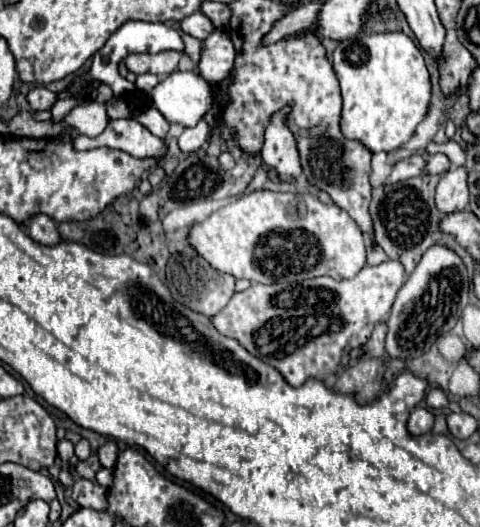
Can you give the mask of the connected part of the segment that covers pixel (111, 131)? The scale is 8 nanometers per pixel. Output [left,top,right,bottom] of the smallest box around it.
[74,118,166,158]

